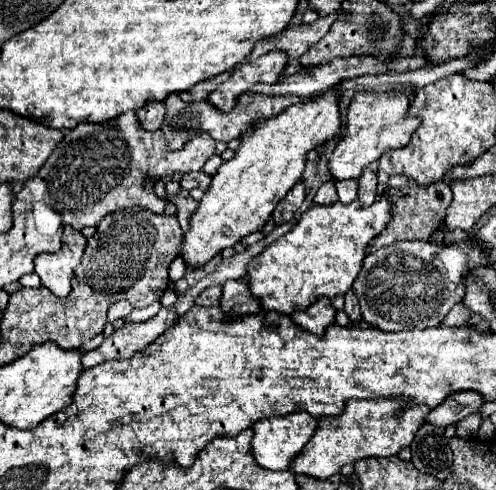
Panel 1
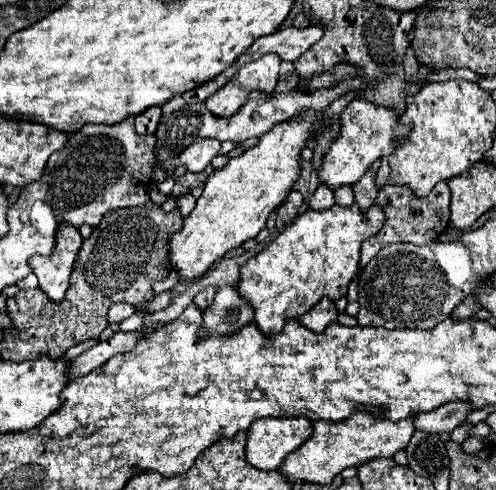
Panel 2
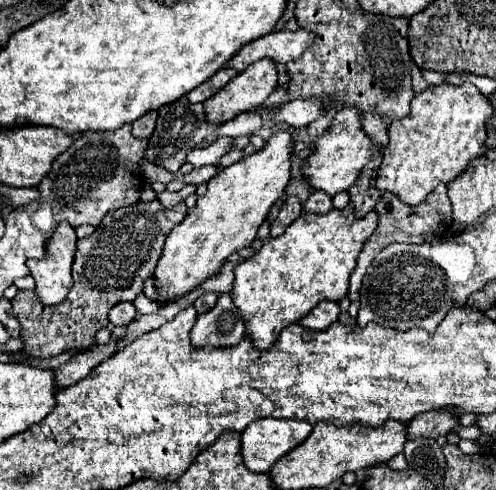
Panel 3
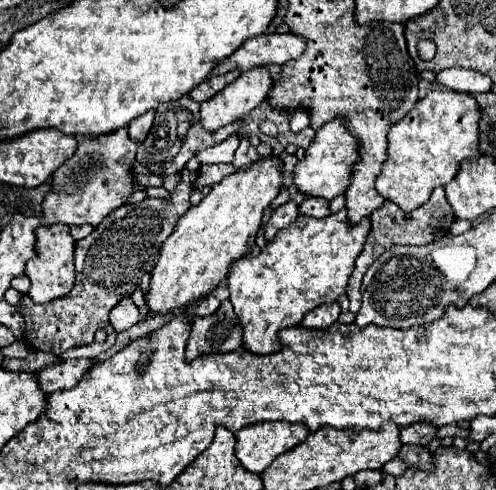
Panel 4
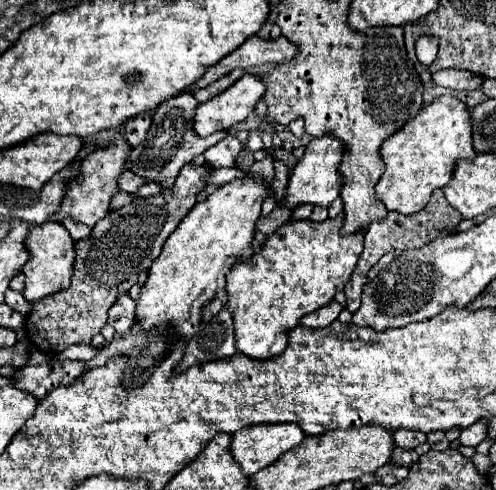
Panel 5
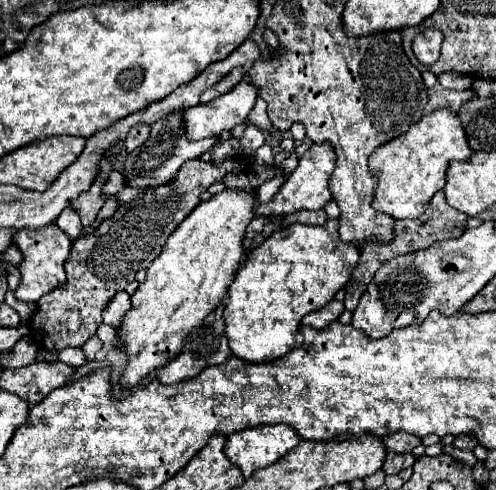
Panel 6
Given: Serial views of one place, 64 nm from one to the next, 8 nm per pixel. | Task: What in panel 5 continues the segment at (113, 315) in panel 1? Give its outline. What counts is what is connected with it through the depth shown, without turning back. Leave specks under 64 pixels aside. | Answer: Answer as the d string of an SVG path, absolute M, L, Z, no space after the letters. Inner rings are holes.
M128 294L120 296L116 304L112 304L112 308L108 310L108 324L112 324L120 334L130 332L134 324L134 306L136 304Z

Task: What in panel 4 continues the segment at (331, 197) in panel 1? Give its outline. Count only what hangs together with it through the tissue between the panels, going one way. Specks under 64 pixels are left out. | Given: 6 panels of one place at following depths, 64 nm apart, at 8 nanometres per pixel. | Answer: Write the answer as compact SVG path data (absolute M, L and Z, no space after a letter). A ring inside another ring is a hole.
M306 198L300 204L300 214L302 216L314 216L314 218L324 218L330 214L328 210L328 200L318 200L318 198Z

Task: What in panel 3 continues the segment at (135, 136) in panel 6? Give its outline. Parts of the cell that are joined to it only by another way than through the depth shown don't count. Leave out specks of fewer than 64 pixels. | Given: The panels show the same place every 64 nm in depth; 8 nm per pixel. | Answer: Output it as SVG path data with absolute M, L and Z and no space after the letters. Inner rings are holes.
M152 110L152 112L144 114L140 120L134 120L132 122L132 136L136 136L136 138L148 138L152 134L152 130L154 130L156 116L158 116L158 112Z

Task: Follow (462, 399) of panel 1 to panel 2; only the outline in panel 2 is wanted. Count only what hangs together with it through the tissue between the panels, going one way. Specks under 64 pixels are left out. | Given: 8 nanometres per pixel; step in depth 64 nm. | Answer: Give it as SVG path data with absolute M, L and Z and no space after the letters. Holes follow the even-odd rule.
M448 402L440 408L436 408L434 412L422 412L420 416L416 416L414 428L420 432L428 432L428 434L452 432L454 428L458 428L464 422L464 418L470 410L472 408L468 402Z

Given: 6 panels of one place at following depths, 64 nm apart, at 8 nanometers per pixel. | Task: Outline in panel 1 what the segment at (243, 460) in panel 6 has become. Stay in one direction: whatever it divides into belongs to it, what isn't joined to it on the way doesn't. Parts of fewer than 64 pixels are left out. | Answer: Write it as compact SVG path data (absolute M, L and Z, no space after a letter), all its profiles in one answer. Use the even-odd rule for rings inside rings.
M292 412L290 416L272 416L258 420L252 430L252 456L256 464L260 464L266 470L286 470L290 460L306 446L306 442L312 438L314 428L318 426L318 420L310 416L308 412Z

